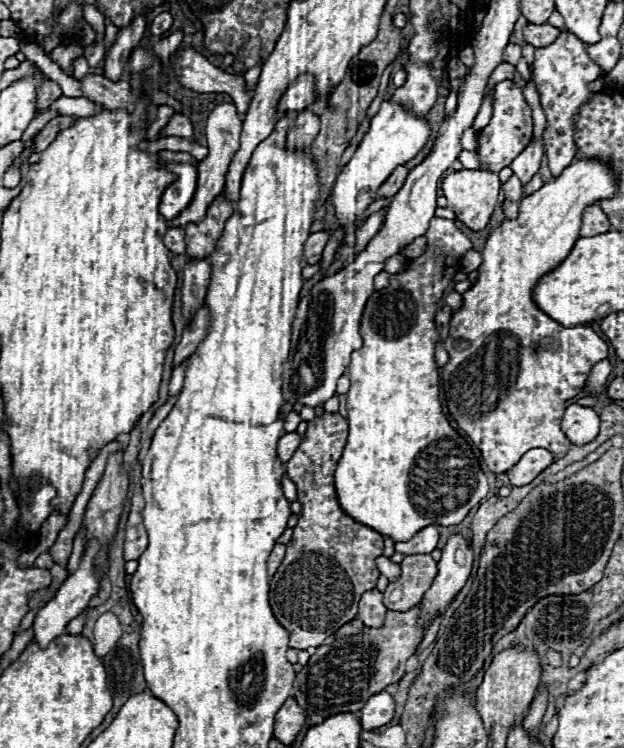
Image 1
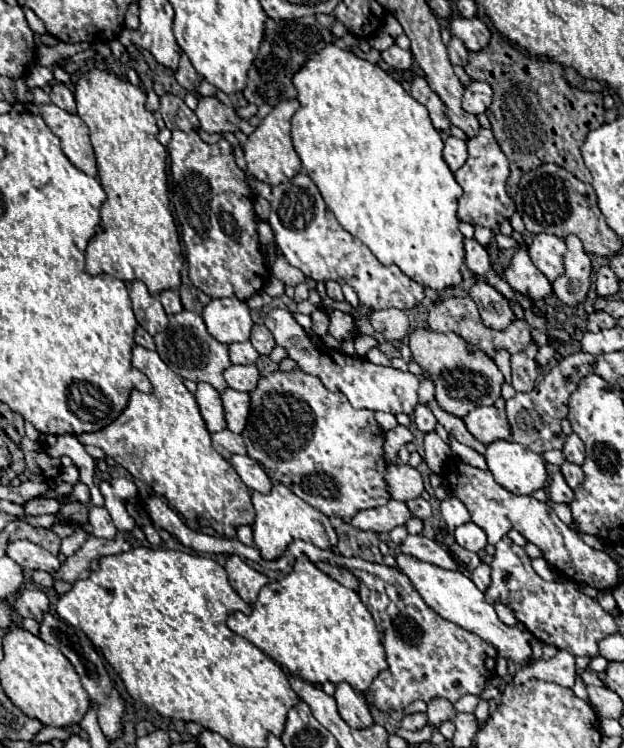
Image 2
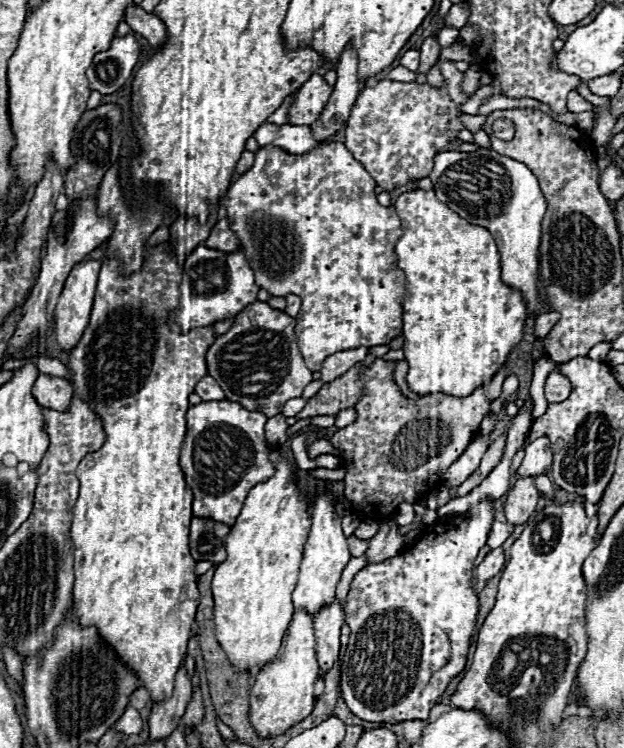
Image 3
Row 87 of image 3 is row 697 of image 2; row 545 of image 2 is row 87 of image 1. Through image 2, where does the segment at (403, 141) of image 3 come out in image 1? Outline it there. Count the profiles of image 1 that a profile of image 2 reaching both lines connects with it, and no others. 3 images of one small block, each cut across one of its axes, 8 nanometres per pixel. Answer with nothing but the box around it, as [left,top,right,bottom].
[294,74,316,110]

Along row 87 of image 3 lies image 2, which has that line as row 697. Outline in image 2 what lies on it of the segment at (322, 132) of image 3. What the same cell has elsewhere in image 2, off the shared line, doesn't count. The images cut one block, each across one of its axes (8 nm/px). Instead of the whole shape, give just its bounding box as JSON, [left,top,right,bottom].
[334,682,374,730]

